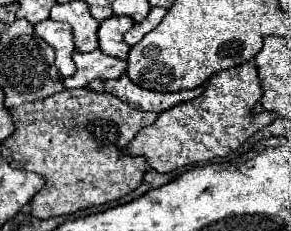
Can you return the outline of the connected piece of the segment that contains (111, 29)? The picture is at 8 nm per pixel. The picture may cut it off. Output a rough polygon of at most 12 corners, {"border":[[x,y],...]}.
{"border":[[109,17],[99,25],[99,49],[105,55],[127,59],[123,35],[135,21]]}

